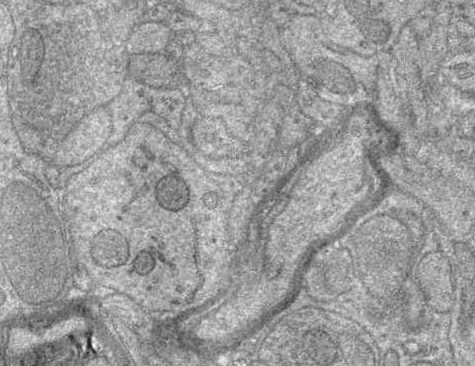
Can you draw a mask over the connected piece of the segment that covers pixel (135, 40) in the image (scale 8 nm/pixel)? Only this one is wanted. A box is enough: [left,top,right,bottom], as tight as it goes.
[128,21,175,53]

